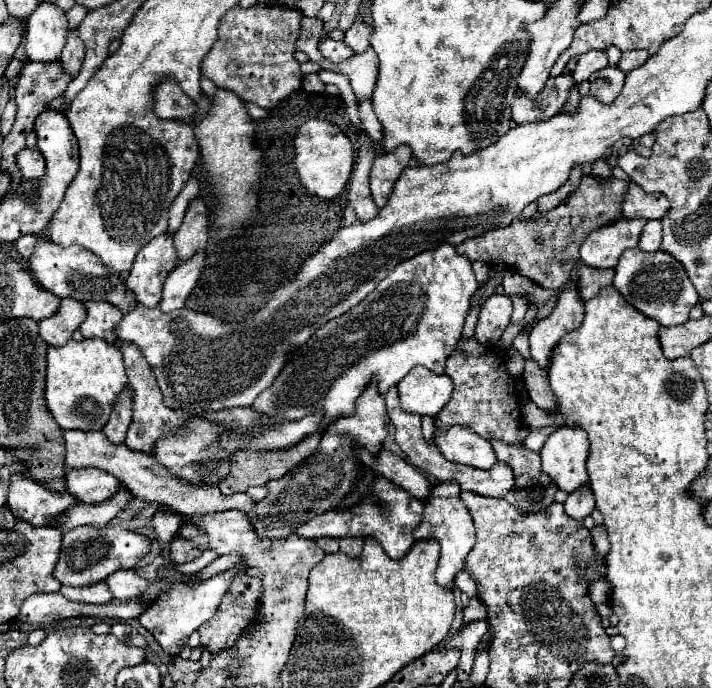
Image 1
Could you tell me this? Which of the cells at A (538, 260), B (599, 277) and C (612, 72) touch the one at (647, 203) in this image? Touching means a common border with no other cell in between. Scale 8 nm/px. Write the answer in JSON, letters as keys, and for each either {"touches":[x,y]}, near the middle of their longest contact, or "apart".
{"A":{"touches":[622,201]},"B":"apart","C":"apart"}

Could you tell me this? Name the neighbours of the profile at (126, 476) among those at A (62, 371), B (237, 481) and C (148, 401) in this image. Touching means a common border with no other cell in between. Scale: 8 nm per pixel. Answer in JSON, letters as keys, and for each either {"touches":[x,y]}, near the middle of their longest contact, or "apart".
{"A":{"touches":[82,429]},"B":{"touches":[230,493]},"C":{"touches":[135,449]}}

